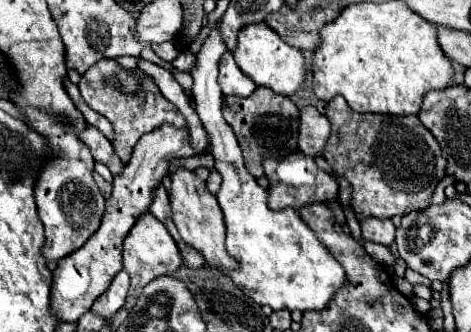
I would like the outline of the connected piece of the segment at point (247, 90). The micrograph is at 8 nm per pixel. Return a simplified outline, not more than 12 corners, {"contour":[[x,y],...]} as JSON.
{"contour":[[232,51],[220,57],[224,95],[248,97],[256,83],[236,65]]}

